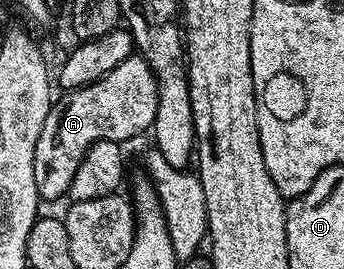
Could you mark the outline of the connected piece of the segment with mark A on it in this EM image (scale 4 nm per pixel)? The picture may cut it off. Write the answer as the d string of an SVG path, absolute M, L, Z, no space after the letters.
M140 53L127 57L127 61L119 61L111 73L99 77L91 85L77 87L73 91L65 91L54 102L47 113L47 121L43 121L43 129L39 132L39 141L35 141L35 189L42 200L65 199L71 189L71 181L75 178L75 169L79 169L79 161L83 161L83 153L95 145L103 137L118 141L133 139L150 130L155 121L155 109L159 105L157 96L157 79L149 68L149 63Z

